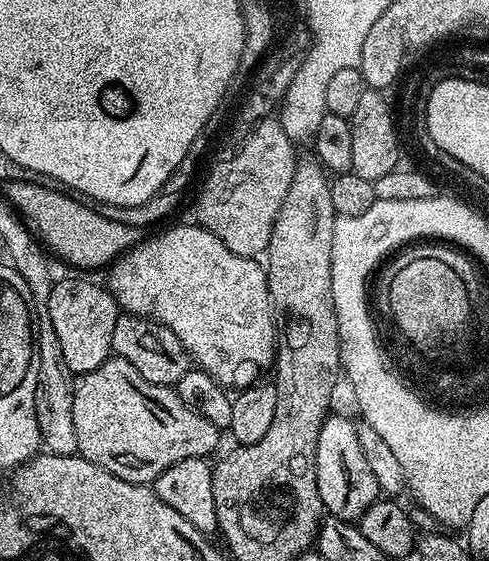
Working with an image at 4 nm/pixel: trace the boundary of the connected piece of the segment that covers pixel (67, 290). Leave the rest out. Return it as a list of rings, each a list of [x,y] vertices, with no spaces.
[[[91,277],[83,278],[87,279],[63,279],[60,283],[59,280],[52,282],[45,312],[45,317],[53,321],[53,333],[57,333],[57,341],[61,341],[61,357],[65,361],[68,372],[75,377],[97,369],[97,365],[112,358],[113,325],[117,325],[121,314],[119,303],[104,284],[102,287],[101,284],[94,283]]]

